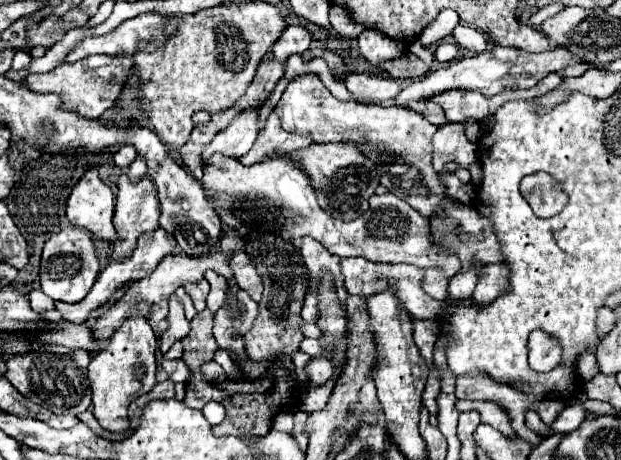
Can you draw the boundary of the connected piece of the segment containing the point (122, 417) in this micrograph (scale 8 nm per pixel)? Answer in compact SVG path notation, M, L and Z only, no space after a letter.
M134 315L124 325L112 335L108 341L108 347L92 357L90 369L88 369L88 379L92 387L92 407L94 407L94 417L98 423L112 433L122 433L128 429L130 419L128 419L128 405L146 393L152 391L156 385L156 335L150 327L150 323L142 315Z

